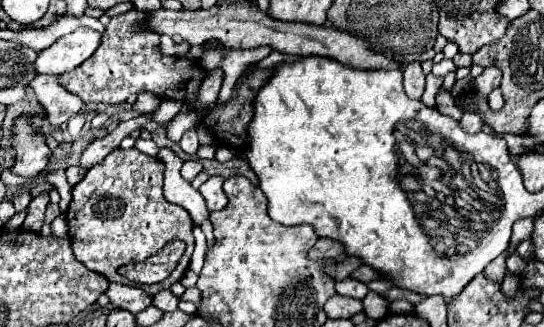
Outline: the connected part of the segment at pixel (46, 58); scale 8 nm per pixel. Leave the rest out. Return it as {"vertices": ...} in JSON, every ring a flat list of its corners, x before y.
{"vertices":[[77,28,73,34,59,38,53,46,39,52,35,70,39,74,65,74,83,64,99,48,101,34,91,28]]}

